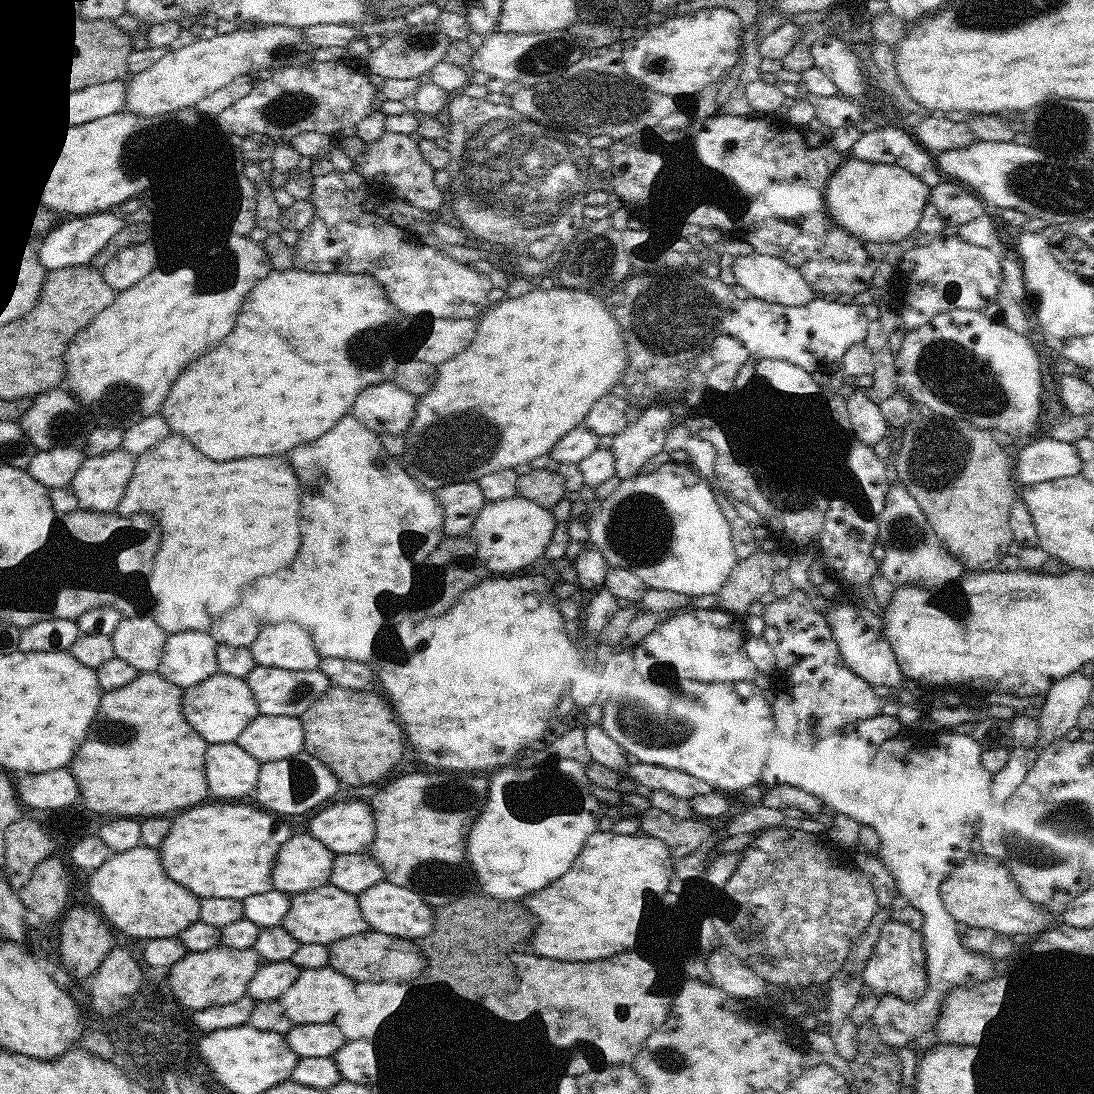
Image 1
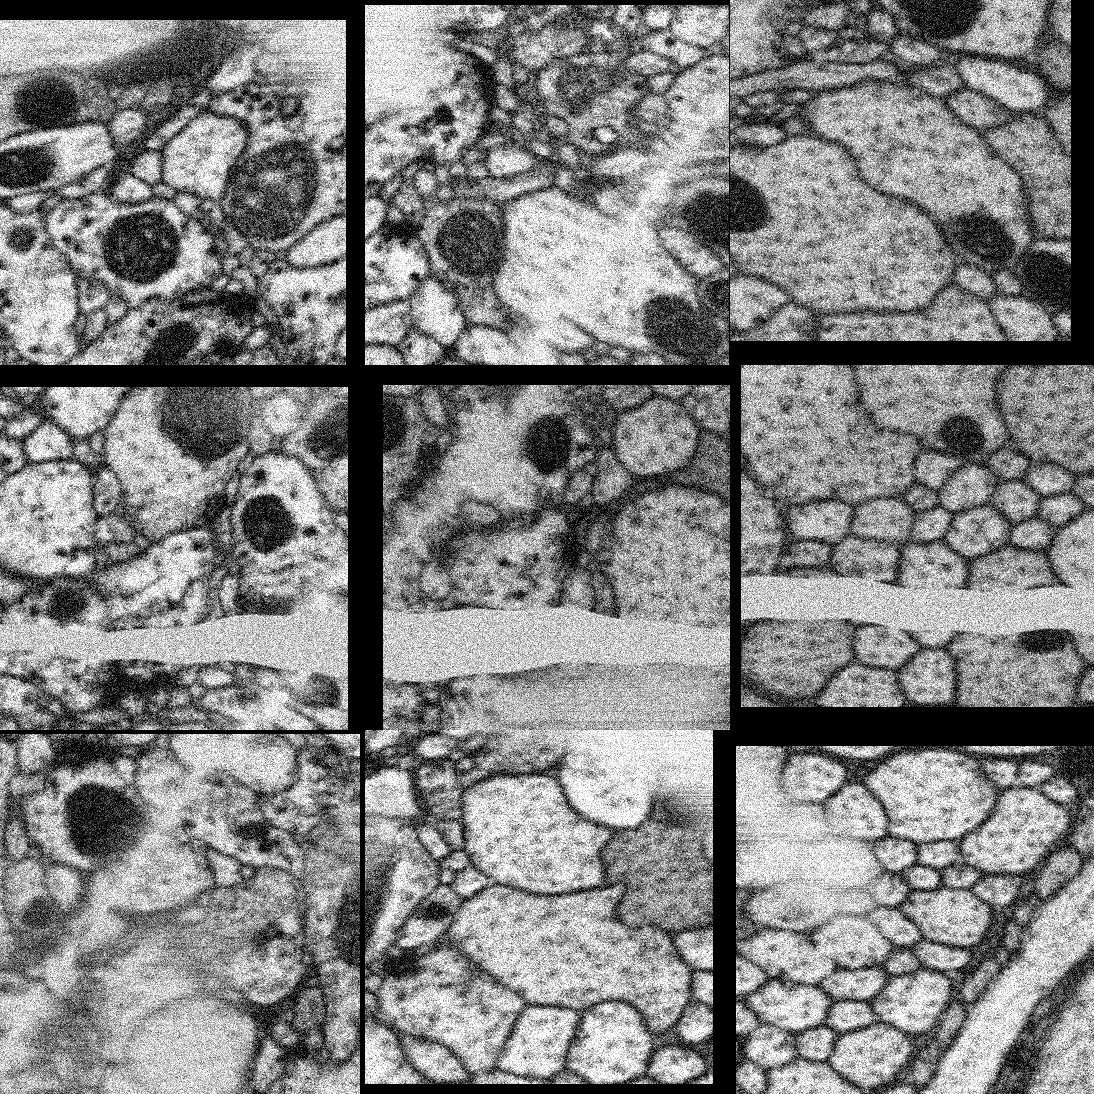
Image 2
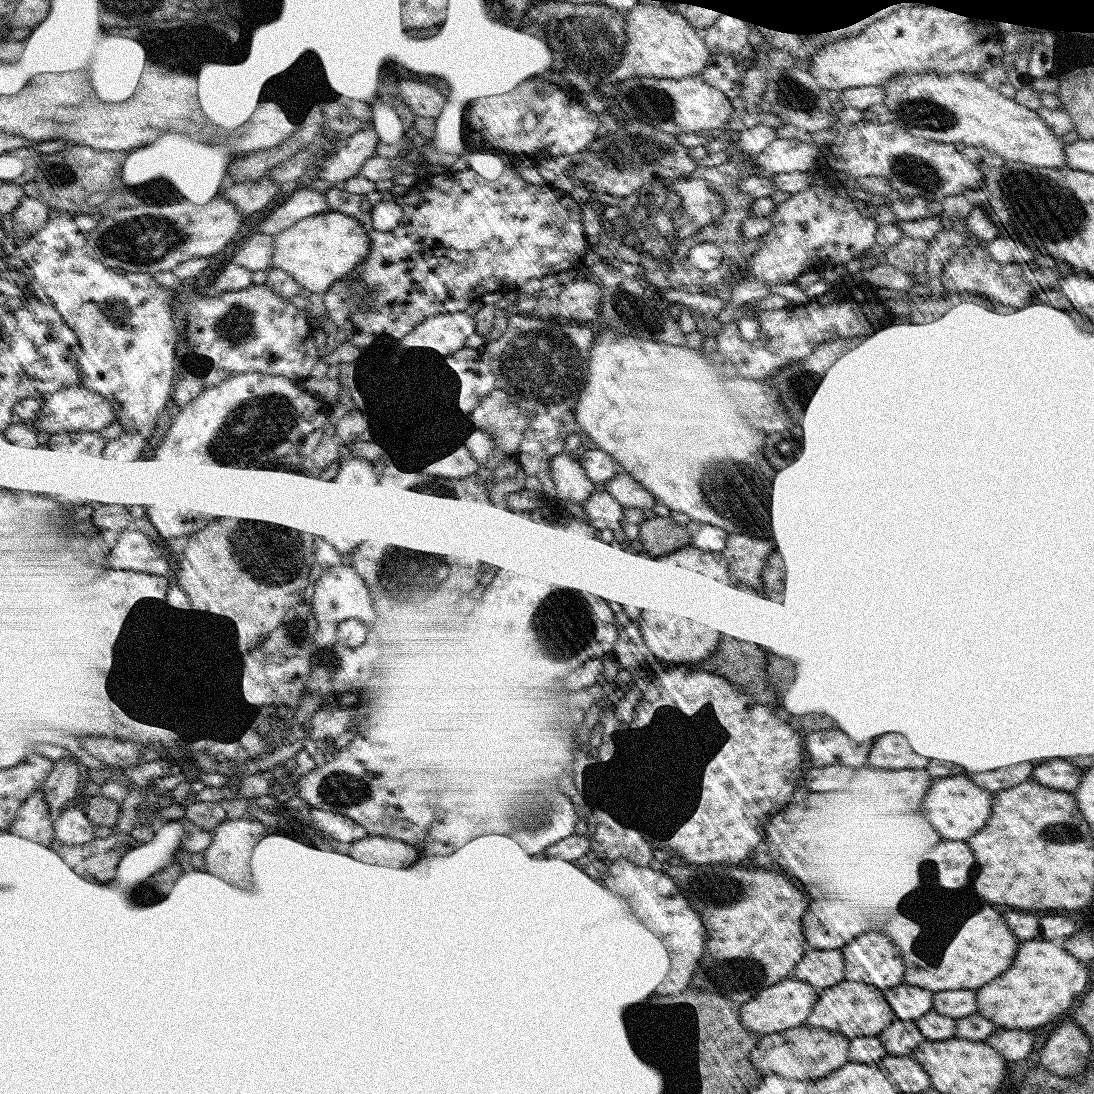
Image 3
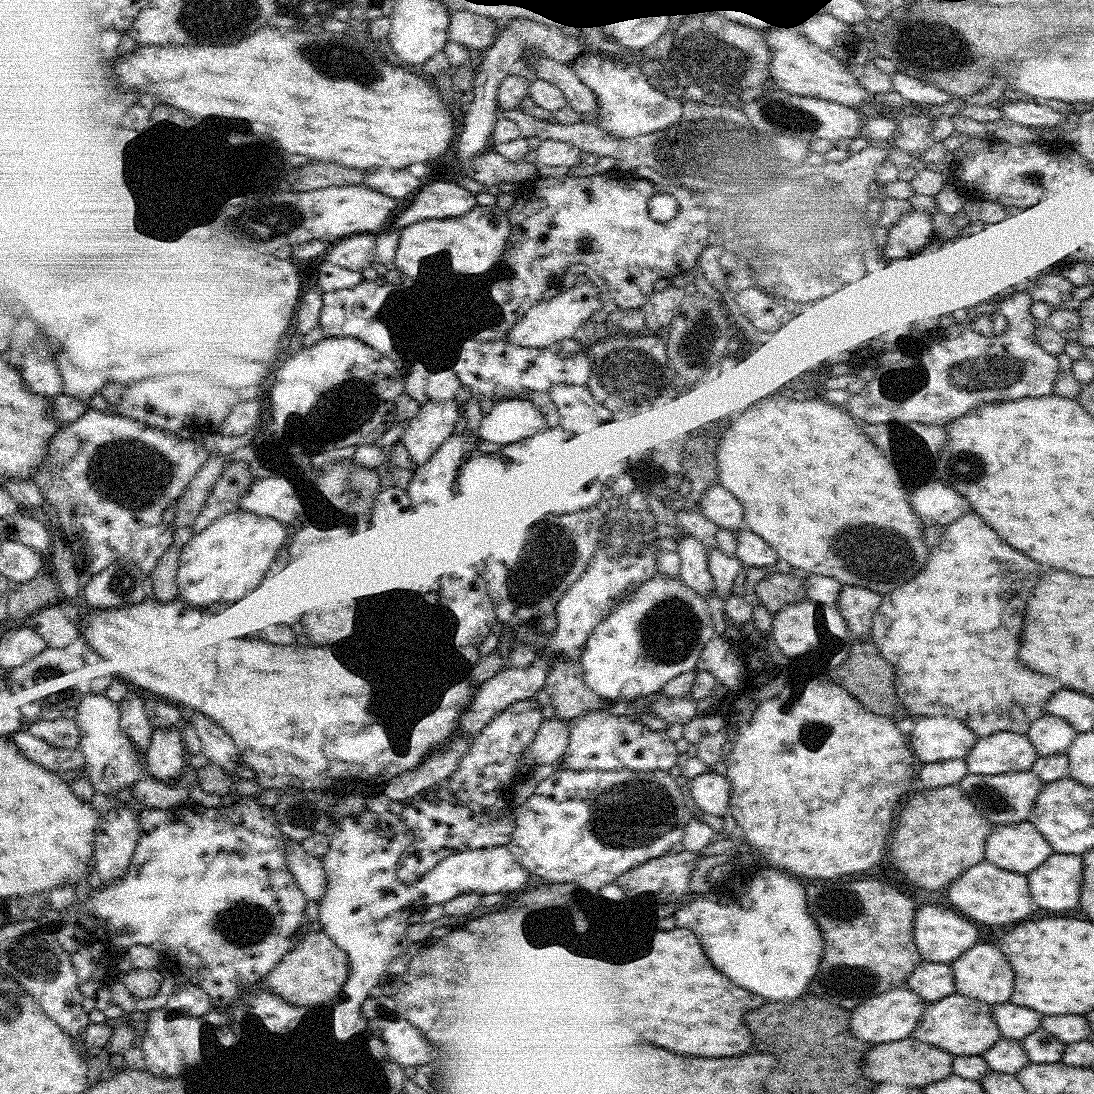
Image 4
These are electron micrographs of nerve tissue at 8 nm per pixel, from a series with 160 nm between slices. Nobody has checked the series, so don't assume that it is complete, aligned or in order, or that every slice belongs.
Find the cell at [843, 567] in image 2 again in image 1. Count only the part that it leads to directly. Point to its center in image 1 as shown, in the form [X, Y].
[279, 693]

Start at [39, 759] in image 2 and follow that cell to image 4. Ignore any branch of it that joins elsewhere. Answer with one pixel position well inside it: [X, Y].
[167, 759]

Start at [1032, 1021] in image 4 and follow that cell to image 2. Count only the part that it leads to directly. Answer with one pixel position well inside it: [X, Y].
[894, 854]

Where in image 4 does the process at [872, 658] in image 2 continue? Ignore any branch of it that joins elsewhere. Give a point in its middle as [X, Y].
[1020, 849]

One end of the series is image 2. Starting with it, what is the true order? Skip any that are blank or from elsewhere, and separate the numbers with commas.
2, 3, 1, 4

